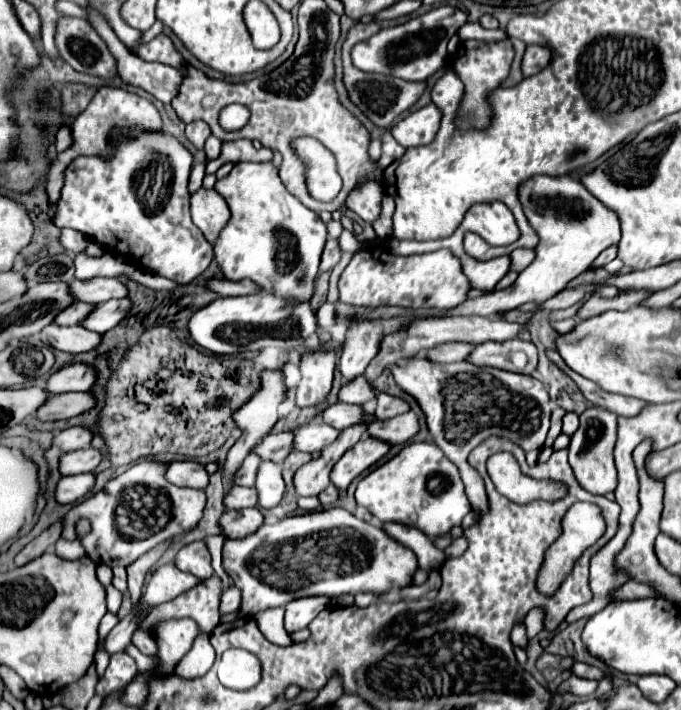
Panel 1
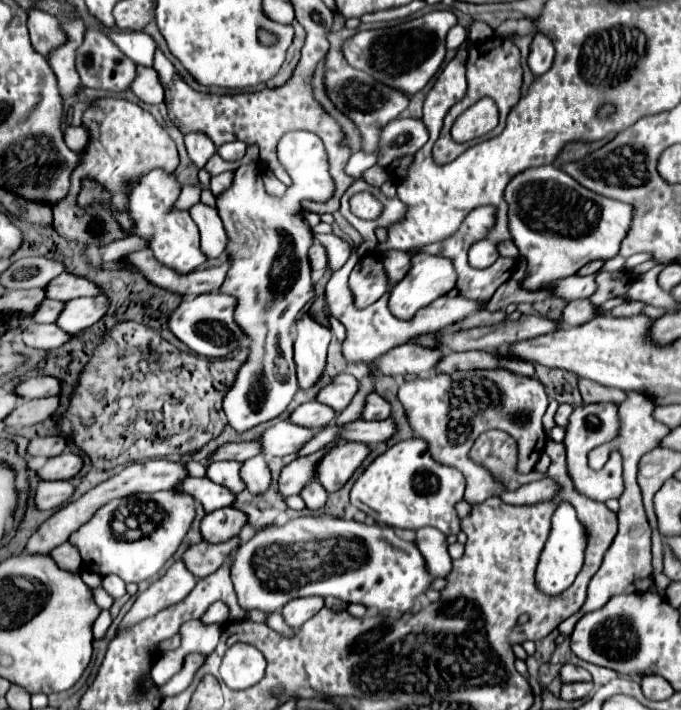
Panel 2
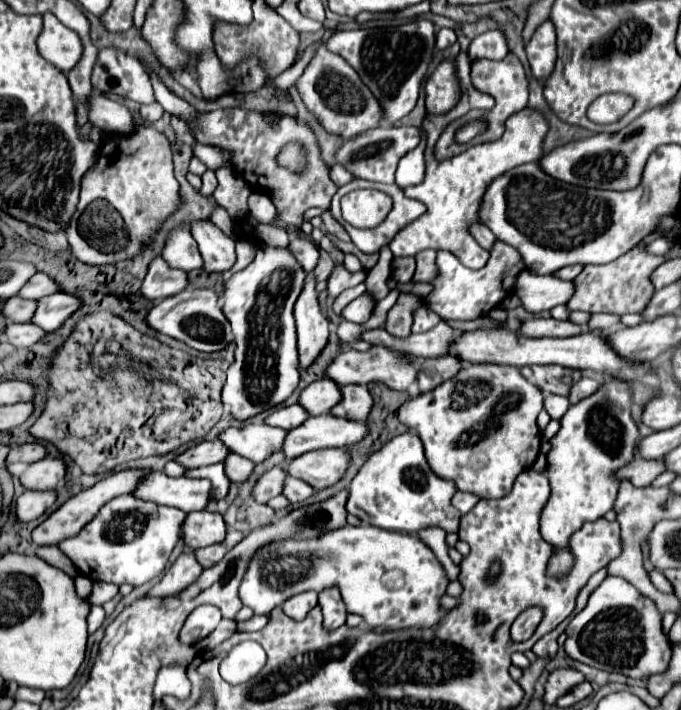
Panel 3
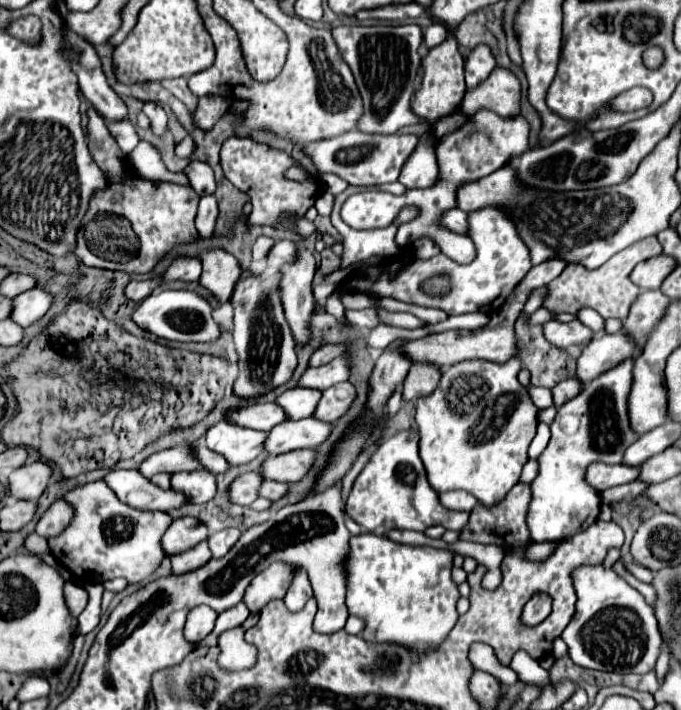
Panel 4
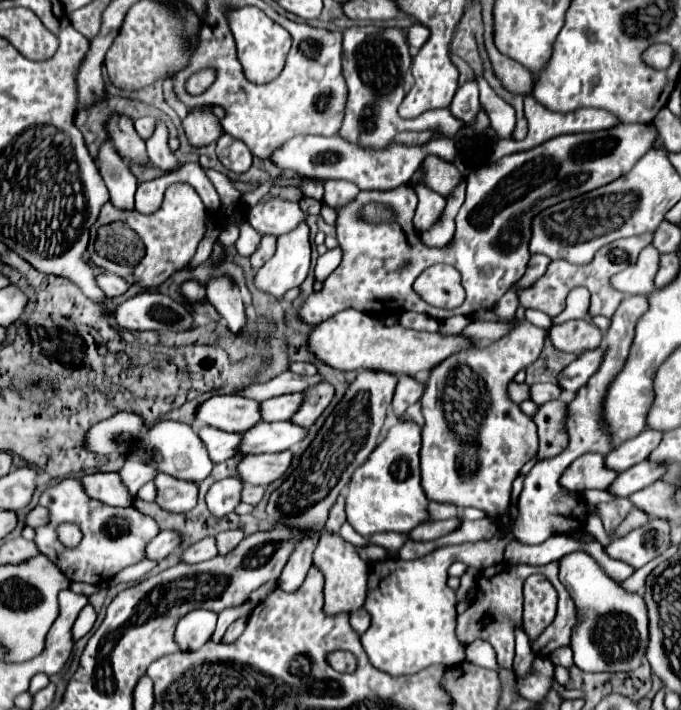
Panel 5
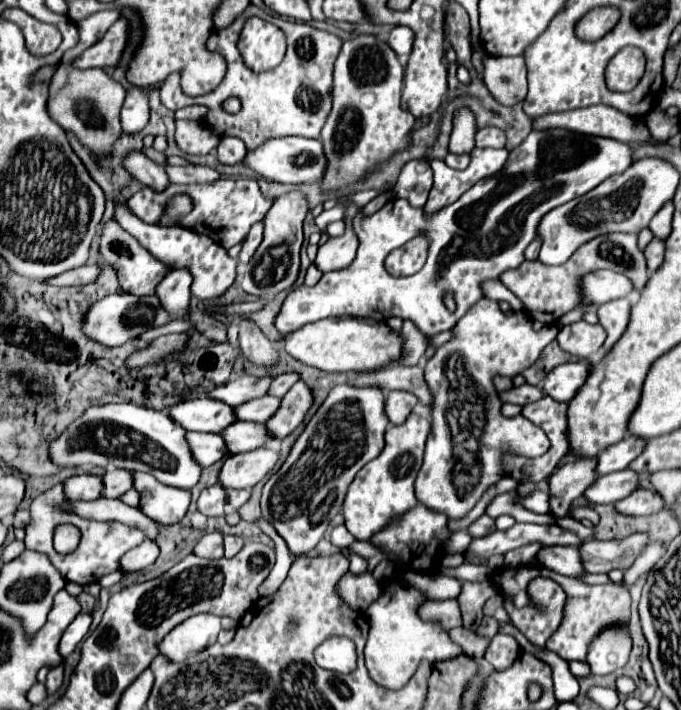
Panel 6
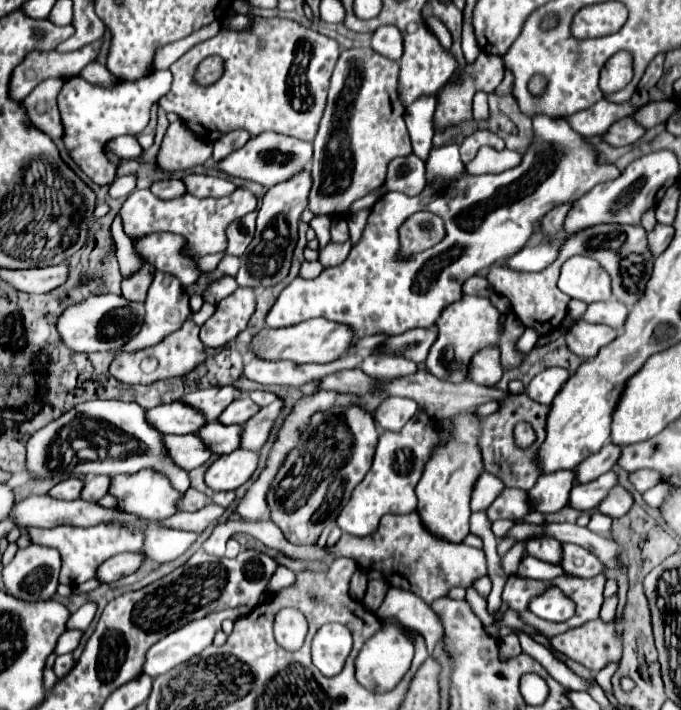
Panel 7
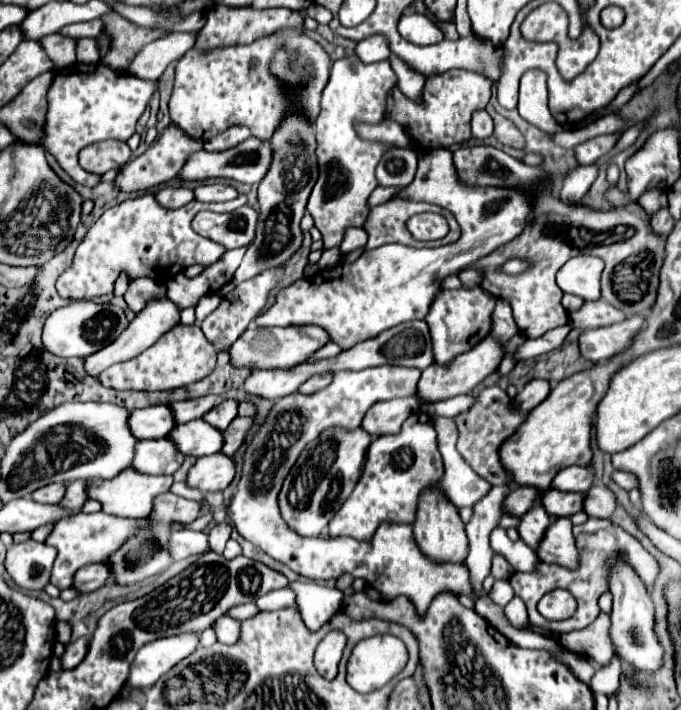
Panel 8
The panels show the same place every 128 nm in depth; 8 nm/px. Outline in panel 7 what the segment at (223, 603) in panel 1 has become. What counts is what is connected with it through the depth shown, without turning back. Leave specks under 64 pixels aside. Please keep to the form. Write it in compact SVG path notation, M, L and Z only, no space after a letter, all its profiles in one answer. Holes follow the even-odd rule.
M241 606L238 608L229 608L229 610L223 612L214 612L214 614L208 614L206 618L200 618L200 620L194 620L194 622L188 622L186 626L174 630L170 636L162 638L158 644L154 644L148 654L146 654L146 664L144 664L144 672L146 674L152 674L152 678L160 676L160 674L166 674L168 670L172 670L174 666L190 660L192 656L200 654L206 646L212 644L216 632L222 628L222 622L226 619L236 620L240 616L245 616L251 612L252 608L247 606Z

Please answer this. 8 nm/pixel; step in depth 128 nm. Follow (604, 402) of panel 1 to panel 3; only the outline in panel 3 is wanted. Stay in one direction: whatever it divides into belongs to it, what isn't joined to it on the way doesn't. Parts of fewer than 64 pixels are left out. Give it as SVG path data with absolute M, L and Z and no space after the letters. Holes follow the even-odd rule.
M584 376L580 382L576 382L576 386L574 386L574 390L570 392L570 398L568 398L568 400L570 400L572 404L576 404L576 402L580 402L580 400L592 396L600 386L602 386L602 382Z

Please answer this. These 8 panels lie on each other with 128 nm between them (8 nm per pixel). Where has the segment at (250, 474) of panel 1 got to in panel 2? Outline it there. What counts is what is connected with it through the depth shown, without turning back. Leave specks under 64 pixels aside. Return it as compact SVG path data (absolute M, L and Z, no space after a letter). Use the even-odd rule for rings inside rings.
M222 460L222 462L212 462L208 466L208 478L216 484L222 484L226 486L228 490L234 490L234 494L246 490L246 484L244 480L240 478L240 470L242 470L242 462L228 462L228 460Z

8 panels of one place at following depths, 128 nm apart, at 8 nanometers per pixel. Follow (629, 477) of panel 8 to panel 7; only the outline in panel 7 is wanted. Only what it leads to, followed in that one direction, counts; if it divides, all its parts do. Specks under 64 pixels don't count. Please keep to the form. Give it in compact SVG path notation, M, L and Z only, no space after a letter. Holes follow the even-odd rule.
M638 470L638 472L630 474L630 482L634 484L634 488L638 492L646 492L662 482L662 474L656 470Z

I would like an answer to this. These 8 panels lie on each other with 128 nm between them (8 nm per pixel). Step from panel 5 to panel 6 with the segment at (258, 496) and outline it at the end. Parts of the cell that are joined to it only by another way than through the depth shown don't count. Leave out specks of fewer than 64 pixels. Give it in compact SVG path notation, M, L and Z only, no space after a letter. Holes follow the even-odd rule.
M228 490L228 504L232 508L240 508L242 504L246 504L250 500L250 490Z

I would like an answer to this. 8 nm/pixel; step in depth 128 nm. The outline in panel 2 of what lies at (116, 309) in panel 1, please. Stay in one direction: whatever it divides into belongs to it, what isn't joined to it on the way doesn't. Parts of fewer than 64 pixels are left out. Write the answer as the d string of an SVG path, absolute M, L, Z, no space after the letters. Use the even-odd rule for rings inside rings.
M92 296L92 298L76 298L66 302L66 310L62 318L58 318L58 326L70 334L80 334L86 328L100 322L110 308L108 296Z

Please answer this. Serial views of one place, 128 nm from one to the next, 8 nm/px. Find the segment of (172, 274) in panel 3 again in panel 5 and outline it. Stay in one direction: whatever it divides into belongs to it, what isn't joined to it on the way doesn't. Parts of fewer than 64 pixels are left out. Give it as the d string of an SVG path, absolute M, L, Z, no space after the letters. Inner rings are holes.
M98 274L96 276L96 282L98 282L98 286L106 292L106 296L108 298L114 298L114 296L122 296L122 294L126 294L128 292L128 288L130 288L130 284L124 280L124 278L120 278L120 276L116 276L116 274Z

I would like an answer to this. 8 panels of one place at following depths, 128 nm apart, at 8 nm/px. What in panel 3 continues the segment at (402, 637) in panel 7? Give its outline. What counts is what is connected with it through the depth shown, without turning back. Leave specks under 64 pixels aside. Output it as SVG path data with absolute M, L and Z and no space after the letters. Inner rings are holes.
M342 526L316 538L286 538L270 542L256 550L248 570L240 584L240 600L256 614L270 614L282 606L288 598L300 592L322 592L326 588L338 588L348 612L360 614L370 628L430 628L440 620L440 596L446 592L448 578L432 554L432 550L416 536L394 530L382 530L376 526Z

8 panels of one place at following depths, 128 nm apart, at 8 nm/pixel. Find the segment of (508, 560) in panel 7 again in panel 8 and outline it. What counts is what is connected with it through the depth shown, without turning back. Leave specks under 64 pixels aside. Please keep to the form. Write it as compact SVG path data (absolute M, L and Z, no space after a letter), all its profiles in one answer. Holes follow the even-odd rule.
M494 554L492 576L494 578L502 578L502 580L508 580L512 576L512 566L510 566L510 562L502 554Z

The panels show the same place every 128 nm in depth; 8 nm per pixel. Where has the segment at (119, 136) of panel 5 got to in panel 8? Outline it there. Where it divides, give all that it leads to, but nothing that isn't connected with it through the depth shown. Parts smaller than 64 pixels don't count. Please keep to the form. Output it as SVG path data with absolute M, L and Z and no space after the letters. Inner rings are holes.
M166 186L162 190L158 190L156 194L156 200L164 206L164 208L180 208L184 206L186 202L194 200L194 192L190 188L184 188L184 186Z

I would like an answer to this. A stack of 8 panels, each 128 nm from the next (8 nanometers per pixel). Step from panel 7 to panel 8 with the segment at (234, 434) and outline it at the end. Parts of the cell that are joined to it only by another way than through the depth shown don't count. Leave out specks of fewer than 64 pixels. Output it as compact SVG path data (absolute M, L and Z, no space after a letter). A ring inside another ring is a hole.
M194 420L180 424L174 434L170 434L174 442L178 442L180 450L186 456L208 456L216 454L224 446L224 436L218 428L210 426L204 420Z

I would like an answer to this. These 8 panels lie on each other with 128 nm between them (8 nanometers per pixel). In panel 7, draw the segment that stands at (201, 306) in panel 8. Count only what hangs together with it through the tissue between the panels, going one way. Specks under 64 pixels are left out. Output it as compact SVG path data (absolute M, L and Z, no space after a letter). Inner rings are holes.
M204 302L204 306L202 306L198 312L194 312L194 314L190 316L190 320L192 320L196 326L202 326L202 324L206 322L206 318L214 312L214 308L216 308L216 306L212 306L212 304L206 304L206 302Z

